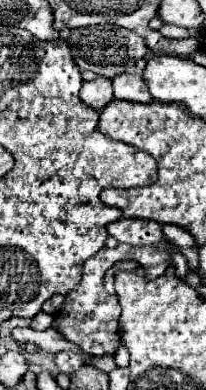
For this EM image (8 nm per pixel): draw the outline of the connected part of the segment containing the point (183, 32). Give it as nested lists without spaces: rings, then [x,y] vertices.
[[[165,25],[163,33],[169,39],[185,39],[185,37],[189,37],[189,31],[185,27],[179,27],[179,25]]]

